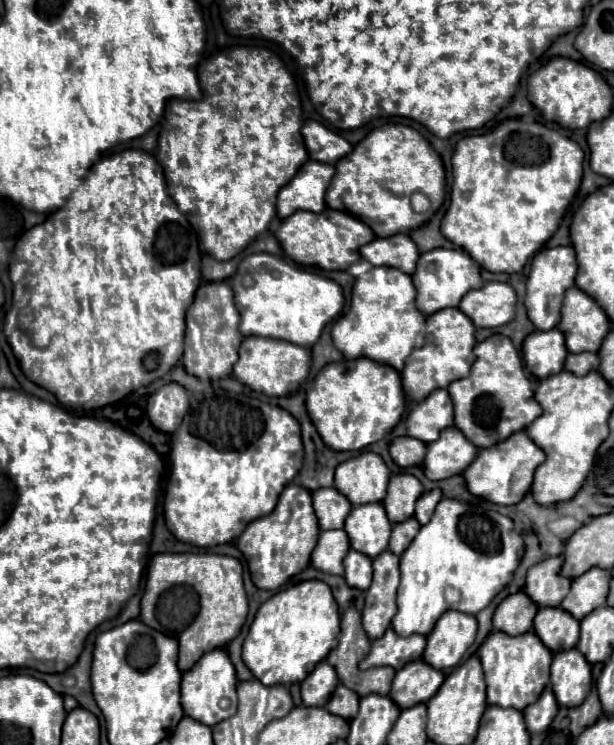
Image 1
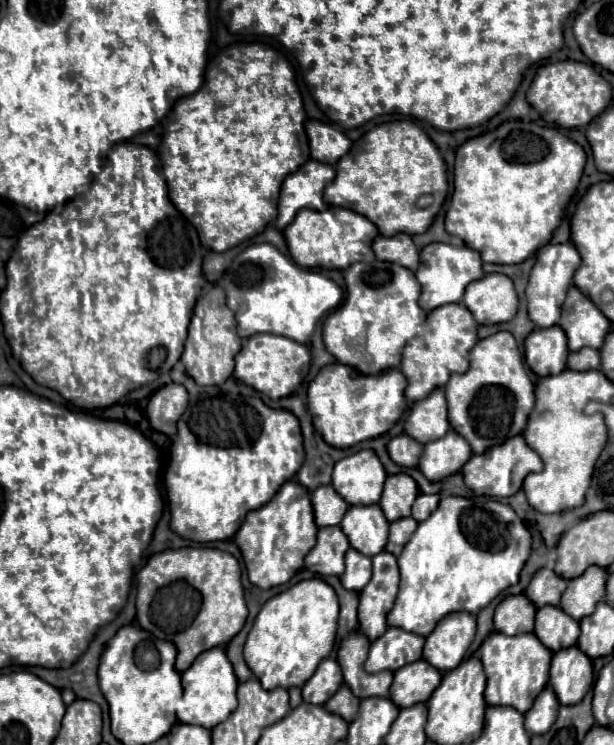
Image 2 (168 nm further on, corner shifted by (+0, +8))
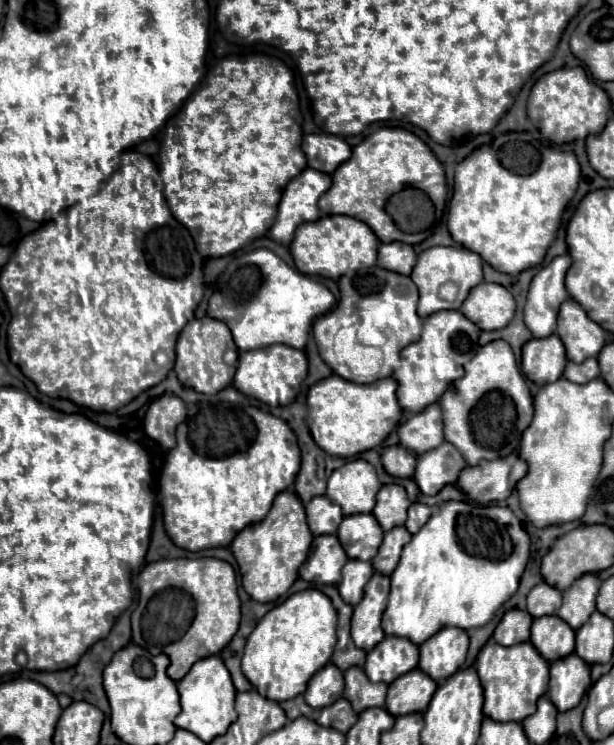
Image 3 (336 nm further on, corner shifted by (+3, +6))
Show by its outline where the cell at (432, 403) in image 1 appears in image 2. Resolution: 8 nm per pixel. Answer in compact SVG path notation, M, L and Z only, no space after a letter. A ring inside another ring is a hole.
M436 389L424 401L414 403L404 423L404 433L422 445L444 437L448 429L450 425L446 415L446 397L442 389Z

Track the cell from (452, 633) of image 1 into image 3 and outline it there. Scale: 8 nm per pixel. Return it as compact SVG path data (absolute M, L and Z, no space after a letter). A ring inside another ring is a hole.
M443 627L437 635L419 645L419 669L425 671L437 683L453 675L463 663L469 647L467 631L459 627Z

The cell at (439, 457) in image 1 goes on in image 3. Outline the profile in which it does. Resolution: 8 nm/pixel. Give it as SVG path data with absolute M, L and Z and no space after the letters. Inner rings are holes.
M441 443L433 451L417 457L417 469L413 479L425 495L435 495L447 483L455 483L459 471L465 467L465 459L451 443Z

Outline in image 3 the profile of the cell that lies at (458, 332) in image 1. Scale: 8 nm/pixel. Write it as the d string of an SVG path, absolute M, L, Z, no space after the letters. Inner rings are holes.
M437 311L423 319L423 333L417 343L407 345L401 351L401 365L393 373L397 379L397 399L405 411L417 413L423 411L429 403L437 403L441 395L453 387L453 381L459 379L463 363L477 353L479 327L465 319L461 311Z

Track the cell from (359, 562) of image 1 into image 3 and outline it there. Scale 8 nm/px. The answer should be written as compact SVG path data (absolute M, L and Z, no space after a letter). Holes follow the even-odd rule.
M349 559L343 567L343 579L339 583L339 593L345 603L357 605L363 595L365 583L373 575L373 565L369 561L359 561L359 559Z

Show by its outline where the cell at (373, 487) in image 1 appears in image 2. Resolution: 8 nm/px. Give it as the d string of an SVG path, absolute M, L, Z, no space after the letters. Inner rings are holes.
M364 449L334 465L332 487L348 505L374 505L380 501L386 471L374 451Z

